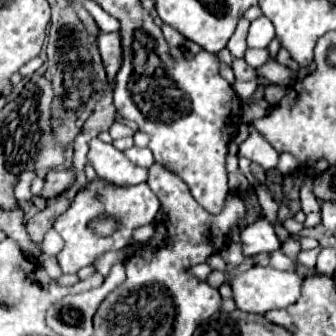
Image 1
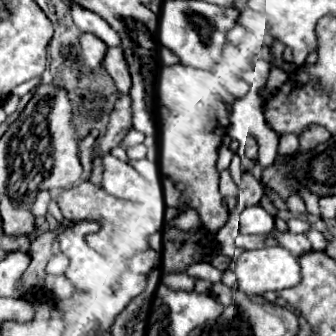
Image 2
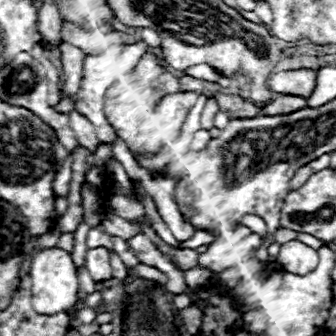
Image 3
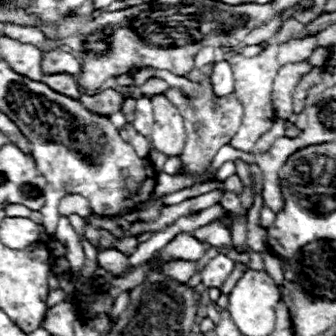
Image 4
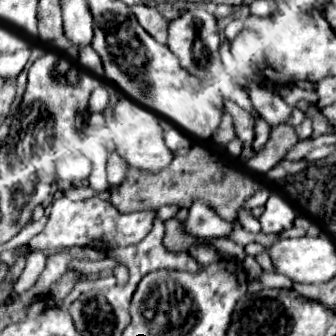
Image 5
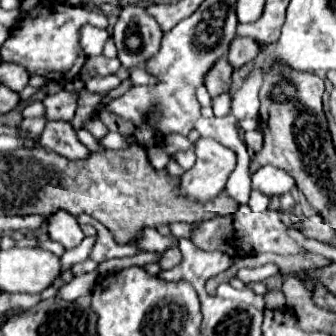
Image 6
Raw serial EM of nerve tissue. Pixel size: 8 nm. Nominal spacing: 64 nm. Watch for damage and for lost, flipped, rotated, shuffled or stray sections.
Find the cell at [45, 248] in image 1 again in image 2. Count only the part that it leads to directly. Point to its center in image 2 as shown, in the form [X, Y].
[58, 266]

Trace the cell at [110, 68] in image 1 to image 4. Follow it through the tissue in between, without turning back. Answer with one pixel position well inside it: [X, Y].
[63, 83]

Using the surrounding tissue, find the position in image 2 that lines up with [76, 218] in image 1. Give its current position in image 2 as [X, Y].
[84, 235]

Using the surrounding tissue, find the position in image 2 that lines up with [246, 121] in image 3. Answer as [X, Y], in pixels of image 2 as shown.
[139, 105]

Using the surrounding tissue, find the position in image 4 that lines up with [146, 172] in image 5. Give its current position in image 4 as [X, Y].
[191, 138]

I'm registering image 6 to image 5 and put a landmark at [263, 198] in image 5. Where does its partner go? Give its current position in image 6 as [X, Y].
[78, 215]

